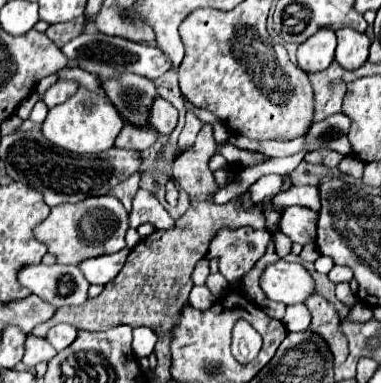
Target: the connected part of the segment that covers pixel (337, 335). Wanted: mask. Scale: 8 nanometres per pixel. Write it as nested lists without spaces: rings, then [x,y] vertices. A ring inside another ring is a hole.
[[[312,293],[304,303],[312,313],[310,329],[314,329],[318,335],[322,335],[328,341],[330,351],[334,355],[334,365],[342,365],[348,357],[348,339],[340,329],[338,311],[320,293]]]

